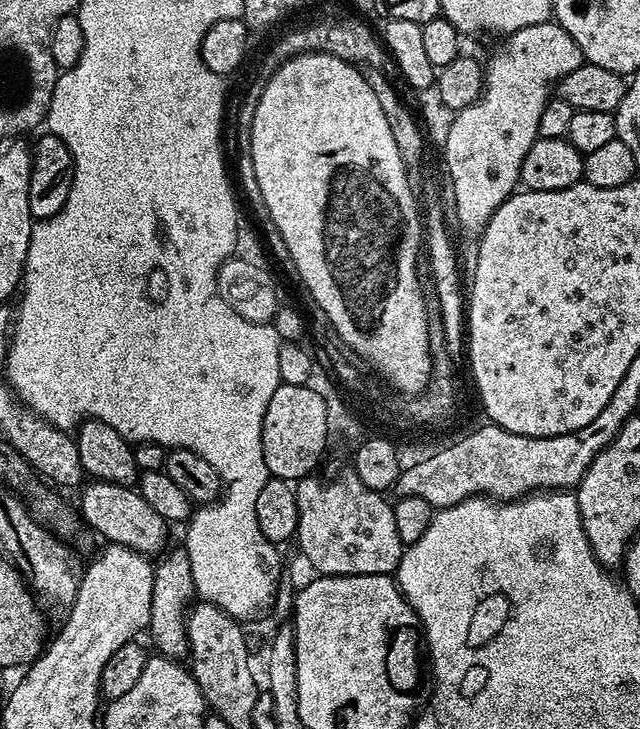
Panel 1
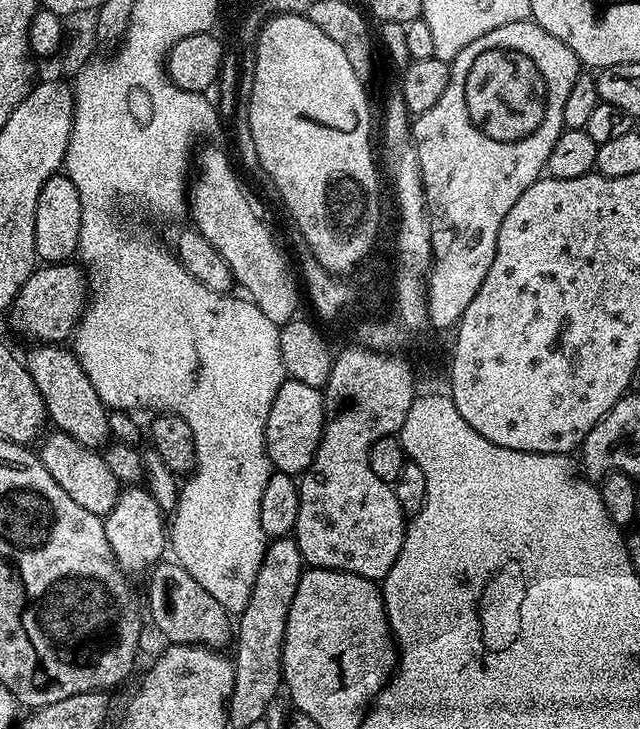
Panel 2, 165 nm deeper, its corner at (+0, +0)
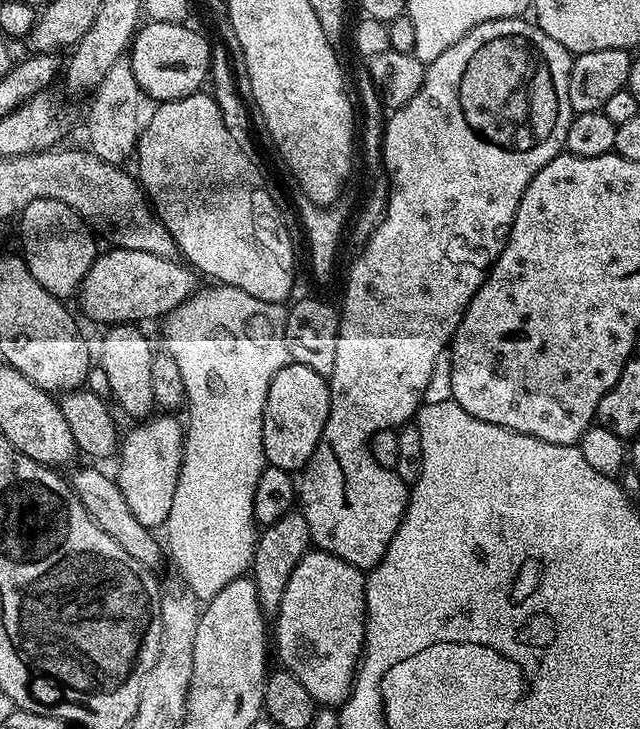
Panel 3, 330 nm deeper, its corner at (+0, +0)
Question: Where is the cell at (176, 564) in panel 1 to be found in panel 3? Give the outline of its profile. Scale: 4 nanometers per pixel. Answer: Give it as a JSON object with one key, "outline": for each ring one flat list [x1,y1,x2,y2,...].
{"outline":[[135,323,111,325,105,331,108,333,105,334,104,341,100,344,100,356,98,352,98,367,106,370,115,407,124,408,125,414,132,422,149,419,157,411,150,379,154,349,152,349,151,342,148,341,147,334,140,328,143,327,137,326]]}

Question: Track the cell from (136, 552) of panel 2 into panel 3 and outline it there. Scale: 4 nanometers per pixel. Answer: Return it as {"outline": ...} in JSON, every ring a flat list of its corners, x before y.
{"outline":[[156,414,146,420,133,423,129,432,125,431,118,448,120,473,114,479,130,505,134,518,142,526,156,530,167,525,170,506,174,506,174,490,178,486,180,467,186,447,186,428,176,421,172,414]]}

